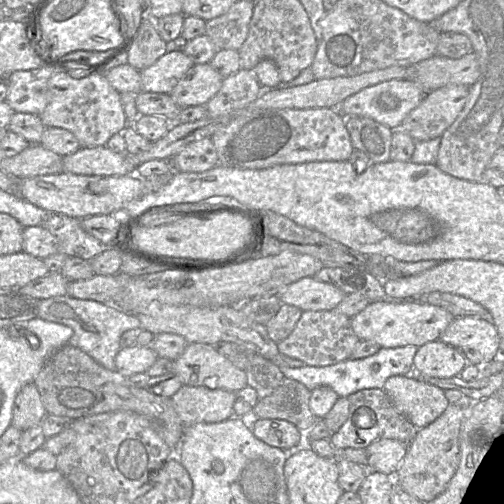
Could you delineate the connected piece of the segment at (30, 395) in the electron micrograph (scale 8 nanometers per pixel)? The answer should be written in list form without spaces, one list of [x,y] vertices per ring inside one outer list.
[[[33,382],[27,383],[16,395],[11,425],[23,432],[40,424],[46,415],[36,385]]]

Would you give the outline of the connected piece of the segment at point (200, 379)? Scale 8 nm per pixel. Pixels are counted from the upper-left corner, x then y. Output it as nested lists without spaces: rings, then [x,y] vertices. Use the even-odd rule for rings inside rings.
[[[188,343],[184,352],[173,360],[171,372],[179,376],[183,385],[233,392],[248,385],[246,371],[233,365],[207,343]]]

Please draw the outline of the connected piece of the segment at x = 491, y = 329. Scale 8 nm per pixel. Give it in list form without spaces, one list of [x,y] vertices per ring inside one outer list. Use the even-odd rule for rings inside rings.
[[[455,317],[438,340],[459,349],[469,364],[483,366],[500,356],[499,334],[488,317]]]

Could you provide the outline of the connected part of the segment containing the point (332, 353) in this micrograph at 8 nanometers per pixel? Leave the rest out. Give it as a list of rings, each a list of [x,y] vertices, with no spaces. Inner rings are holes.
[[[333,310],[303,311],[291,334],[277,343],[281,354],[303,361],[310,366],[329,366],[349,359],[361,340],[355,334],[351,318]]]

